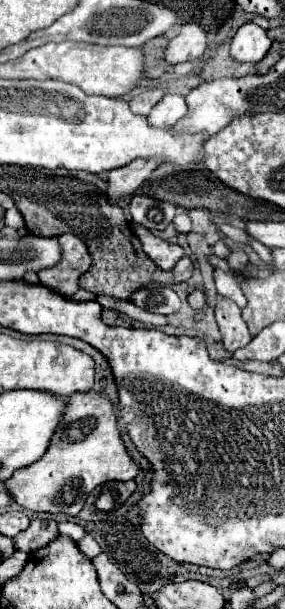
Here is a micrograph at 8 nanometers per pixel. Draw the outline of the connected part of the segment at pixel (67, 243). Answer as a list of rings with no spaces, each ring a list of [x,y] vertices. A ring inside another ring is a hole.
[[[64,233],[58,239],[62,245],[62,261],[50,269],[40,271],[38,277],[42,285],[62,295],[72,295],[80,289],[78,279],[90,269],[92,255],[88,251],[88,245],[72,233]]]

